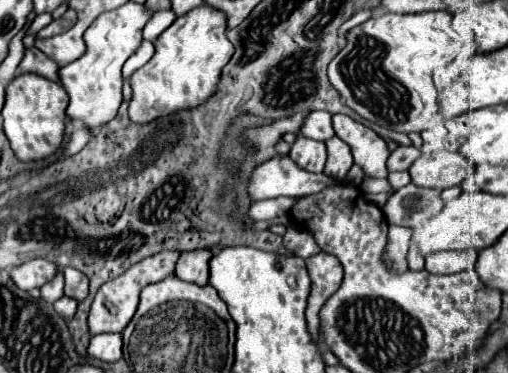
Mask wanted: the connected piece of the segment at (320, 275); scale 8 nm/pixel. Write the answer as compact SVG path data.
M319 252L311 258L305 260L307 262L307 270L313 282L313 290L309 294L309 306L307 306L307 326L309 332L313 336L313 340L317 342L317 330L319 330L319 310L323 306L323 302L341 286L343 280L343 268L337 262L337 258Z

